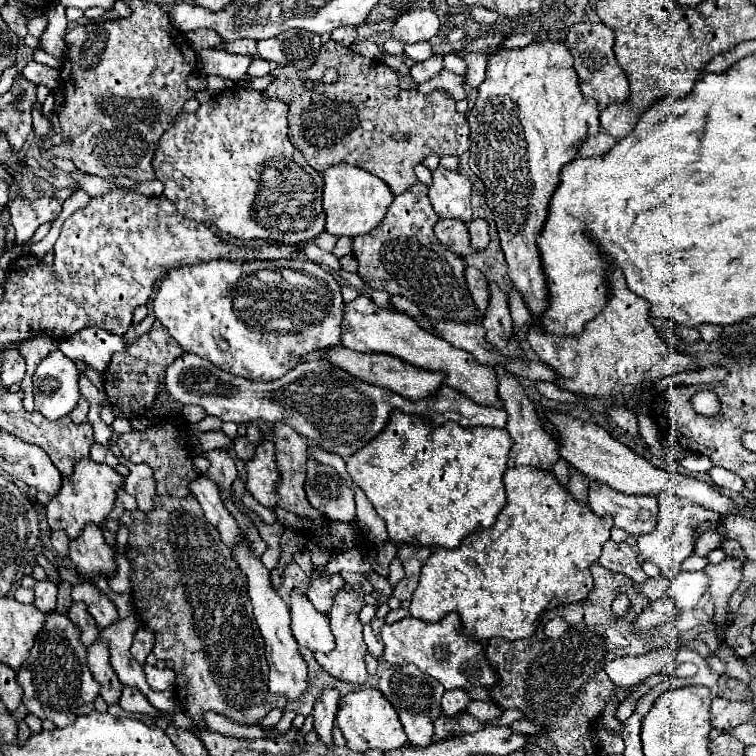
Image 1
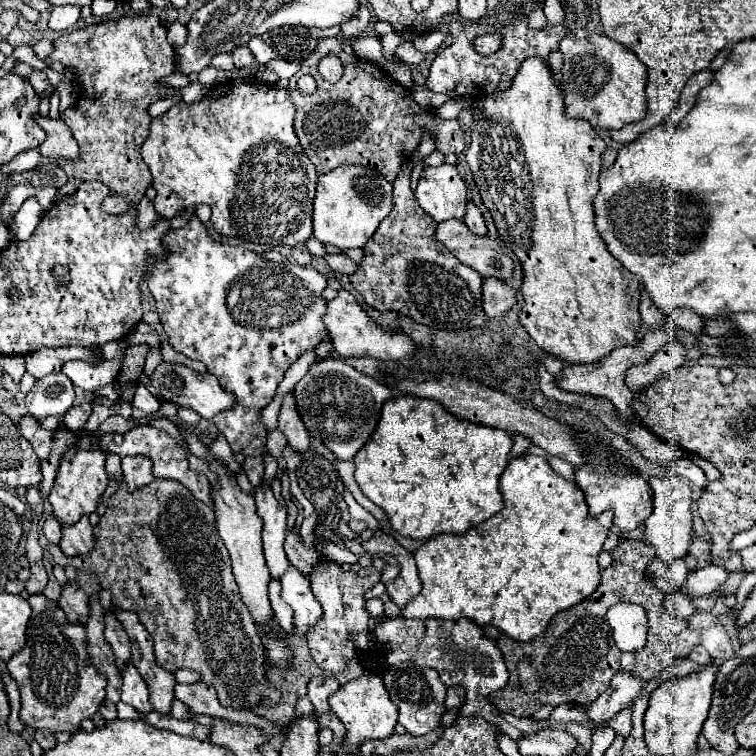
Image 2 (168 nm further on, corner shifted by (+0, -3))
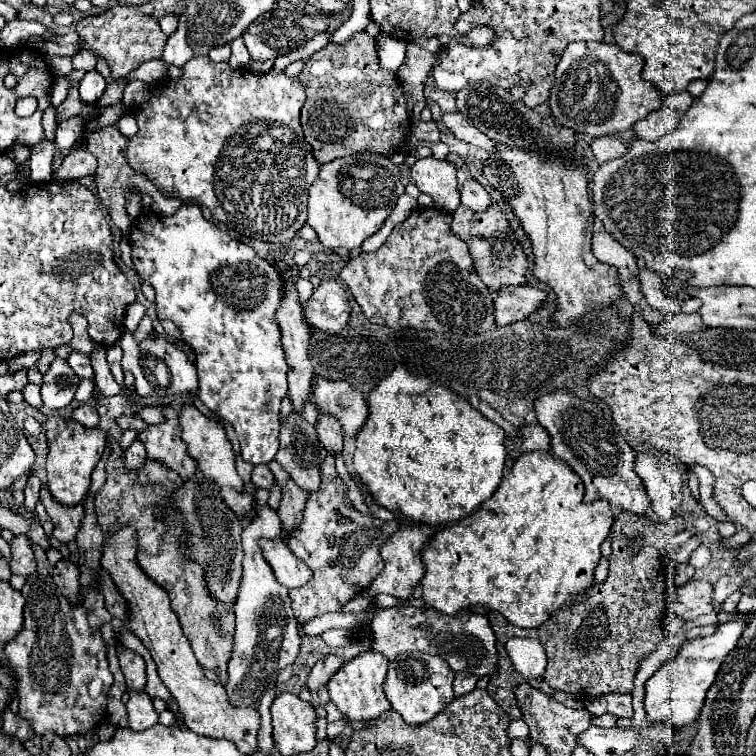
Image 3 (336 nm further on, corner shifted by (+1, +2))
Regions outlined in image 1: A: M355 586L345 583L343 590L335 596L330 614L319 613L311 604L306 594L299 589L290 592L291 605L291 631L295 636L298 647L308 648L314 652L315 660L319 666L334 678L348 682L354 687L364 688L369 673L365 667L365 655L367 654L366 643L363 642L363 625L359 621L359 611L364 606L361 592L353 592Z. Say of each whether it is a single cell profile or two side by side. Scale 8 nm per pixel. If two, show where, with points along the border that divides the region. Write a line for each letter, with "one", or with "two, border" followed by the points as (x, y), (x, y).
A: two, border (328, 616), (327, 621), (333, 636), (334, 647), (326, 653), (320, 651), (314, 653)

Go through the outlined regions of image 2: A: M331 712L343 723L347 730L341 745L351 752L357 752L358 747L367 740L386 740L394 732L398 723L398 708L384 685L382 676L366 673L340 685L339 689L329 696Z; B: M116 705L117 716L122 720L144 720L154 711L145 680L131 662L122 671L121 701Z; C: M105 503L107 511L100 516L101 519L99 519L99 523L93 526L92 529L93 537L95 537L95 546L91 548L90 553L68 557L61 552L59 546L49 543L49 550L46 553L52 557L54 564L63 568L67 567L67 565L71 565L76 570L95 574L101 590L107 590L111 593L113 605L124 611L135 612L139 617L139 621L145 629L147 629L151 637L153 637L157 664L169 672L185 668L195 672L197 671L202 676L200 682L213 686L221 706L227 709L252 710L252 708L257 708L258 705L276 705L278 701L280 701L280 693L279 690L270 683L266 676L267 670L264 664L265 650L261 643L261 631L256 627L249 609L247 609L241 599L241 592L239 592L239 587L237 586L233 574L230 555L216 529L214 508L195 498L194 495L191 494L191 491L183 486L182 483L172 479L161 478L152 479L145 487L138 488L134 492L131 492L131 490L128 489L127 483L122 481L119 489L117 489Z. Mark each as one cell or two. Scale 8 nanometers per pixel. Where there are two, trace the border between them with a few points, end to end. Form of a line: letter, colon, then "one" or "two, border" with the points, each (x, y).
A: one
B: two, border (121, 701), (130, 704), (138, 712), (140, 719)
C: one

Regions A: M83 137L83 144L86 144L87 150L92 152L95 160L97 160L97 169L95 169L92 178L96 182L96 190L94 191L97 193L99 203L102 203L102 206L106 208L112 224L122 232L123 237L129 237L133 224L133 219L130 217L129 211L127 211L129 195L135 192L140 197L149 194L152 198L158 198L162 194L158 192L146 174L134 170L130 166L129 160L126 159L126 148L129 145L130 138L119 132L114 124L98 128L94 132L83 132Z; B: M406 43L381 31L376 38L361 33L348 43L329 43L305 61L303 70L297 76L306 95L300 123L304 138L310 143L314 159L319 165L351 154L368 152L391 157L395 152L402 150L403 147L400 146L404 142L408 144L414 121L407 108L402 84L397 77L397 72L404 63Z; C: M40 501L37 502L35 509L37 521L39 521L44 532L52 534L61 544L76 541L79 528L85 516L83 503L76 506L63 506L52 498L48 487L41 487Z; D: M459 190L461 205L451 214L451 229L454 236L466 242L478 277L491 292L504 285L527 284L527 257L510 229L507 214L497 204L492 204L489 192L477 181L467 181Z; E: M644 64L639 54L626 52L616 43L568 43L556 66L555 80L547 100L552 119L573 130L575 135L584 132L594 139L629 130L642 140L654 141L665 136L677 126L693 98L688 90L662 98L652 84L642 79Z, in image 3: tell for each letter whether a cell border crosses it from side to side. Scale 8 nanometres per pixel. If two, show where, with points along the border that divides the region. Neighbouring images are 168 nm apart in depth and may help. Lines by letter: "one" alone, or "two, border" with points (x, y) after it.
A: one
B: two, border (374, 38), (373, 45), (378, 64), (382, 68), (396, 73)
C: two, border (40, 500), (50, 518), (52, 533)
D: two, border (492, 204), (482, 211), (474, 211), (463, 204), (461, 205)
E: two, border (663, 98), (662, 105), (659, 108), (649, 111), (638, 119), (631, 126), (631, 129)

